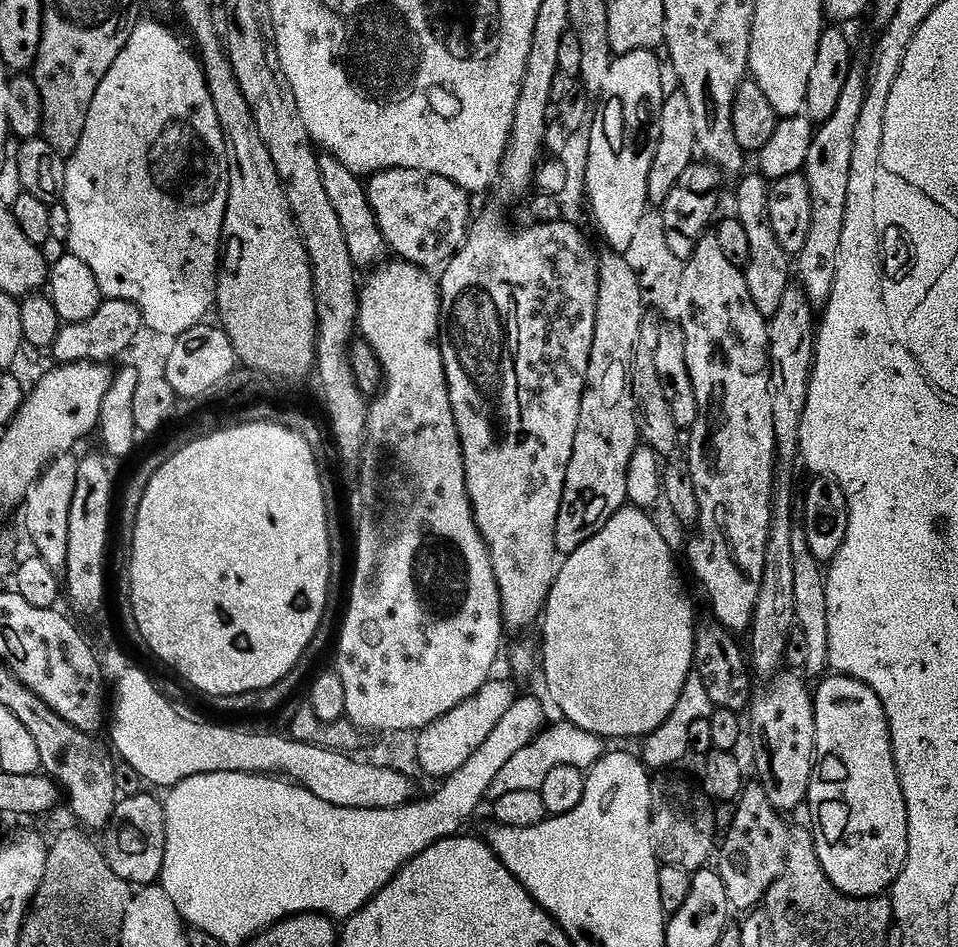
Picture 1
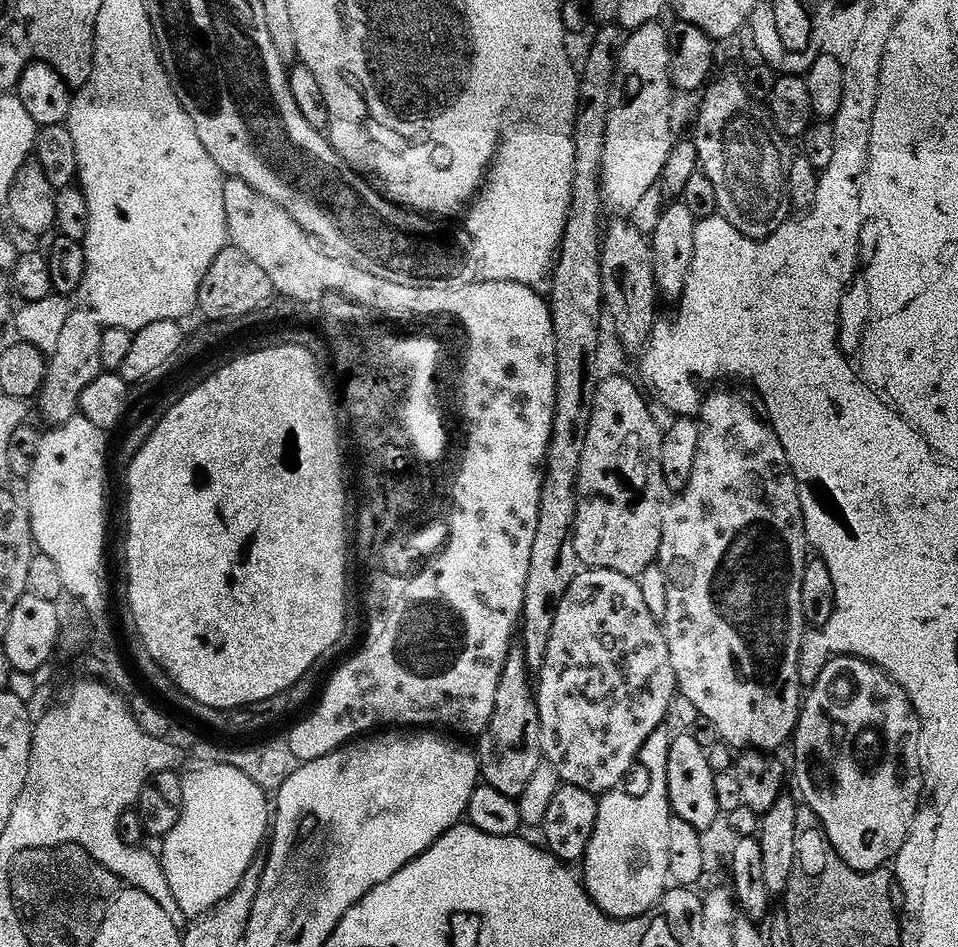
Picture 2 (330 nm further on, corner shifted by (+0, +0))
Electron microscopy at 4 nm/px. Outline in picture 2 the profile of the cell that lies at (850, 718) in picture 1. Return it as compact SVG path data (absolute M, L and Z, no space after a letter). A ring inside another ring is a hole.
M831 655L822 665L814 683L811 684L807 694L803 697L799 718L796 721L792 736L792 744L793 746L795 744L799 756L804 758L806 768L806 774L800 774L796 778L798 788L809 808L818 816L819 825L828 841L834 846L835 852L848 866L859 872L869 872L870 869L883 867L886 863L889 863L905 840L905 834L908 833L909 826L916 816L924 792L920 719L912 709L908 695L888 675L868 660L863 660L860 656Z

